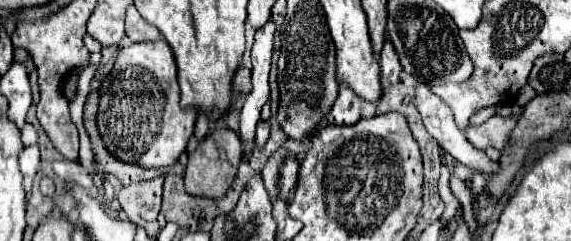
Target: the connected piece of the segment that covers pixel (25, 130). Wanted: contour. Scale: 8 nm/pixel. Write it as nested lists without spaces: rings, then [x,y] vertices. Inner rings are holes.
[[[26,123],[20,131],[20,137],[22,137],[22,143],[24,145],[38,145],[38,131],[32,123]]]

